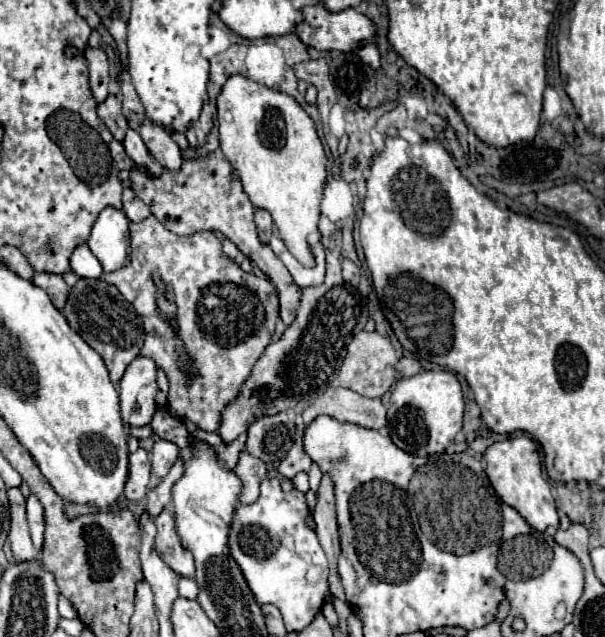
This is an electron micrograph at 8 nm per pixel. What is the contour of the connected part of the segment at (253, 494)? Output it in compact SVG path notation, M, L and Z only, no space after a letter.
M242 452L234 472L244 482L244 492L240 494L240 502L254 504L260 496L260 482L266 478L266 464L260 458L254 458L254 456L248 456L248 452Z

